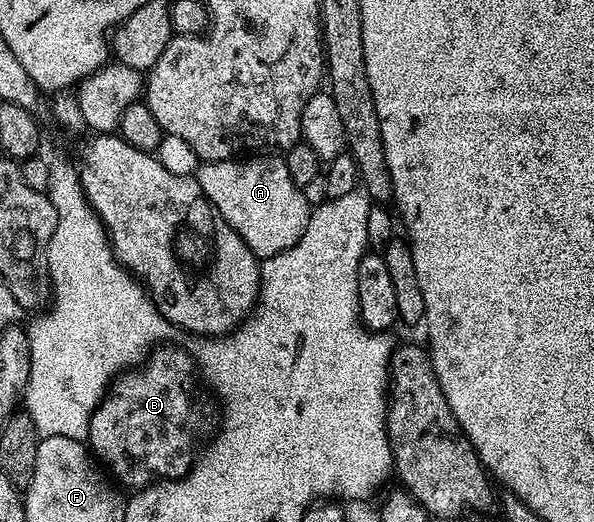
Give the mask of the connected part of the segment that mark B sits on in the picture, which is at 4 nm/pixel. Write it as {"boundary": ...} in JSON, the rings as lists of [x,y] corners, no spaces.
{"boundary":[[[159,346],[152,351],[151,355],[143,361],[142,364],[116,375],[111,381],[107,395],[103,397],[102,402],[97,405],[95,412],[91,416],[91,421],[87,427],[86,443],[89,445],[90,451],[105,465],[106,471],[110,473],[116,481],[120,480],[123,484],[128,484],[131,490],[145,488],[149,484],[156,483],[161,480],[177,480],[187,475],[191,471],[192,464],[197,459],[197,448],[195,452],[195,376],[197,380],[197,369],[194,360],[191,359],[190,351],[179,348],[167,348],[171,346]]]}

